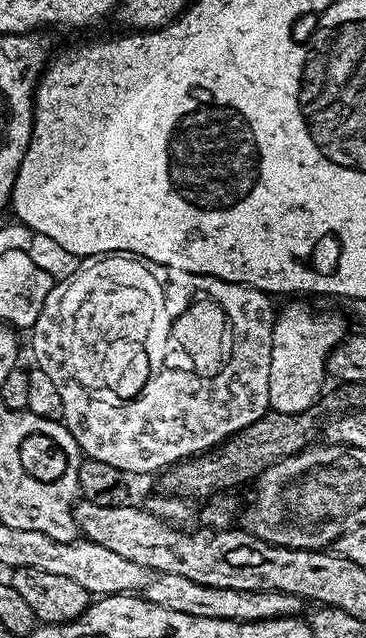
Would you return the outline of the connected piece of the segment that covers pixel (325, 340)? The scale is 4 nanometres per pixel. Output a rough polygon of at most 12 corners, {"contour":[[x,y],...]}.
{"contour":[[308,304],[272,325],[273,412],[306,412],[325,391],[344,320]]}

